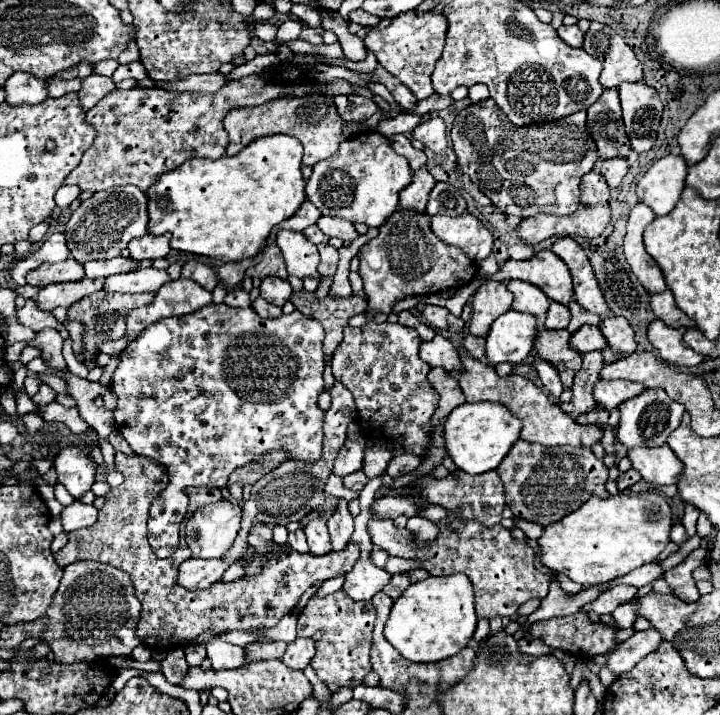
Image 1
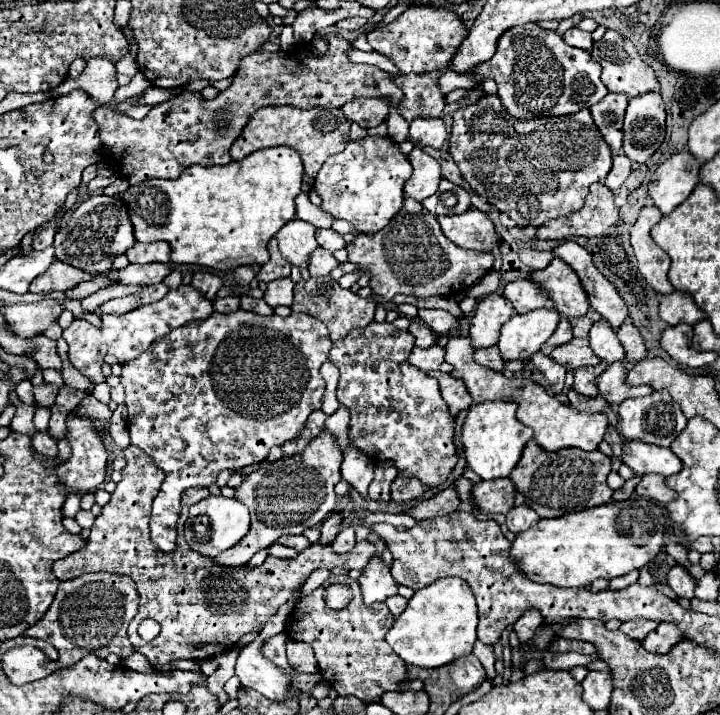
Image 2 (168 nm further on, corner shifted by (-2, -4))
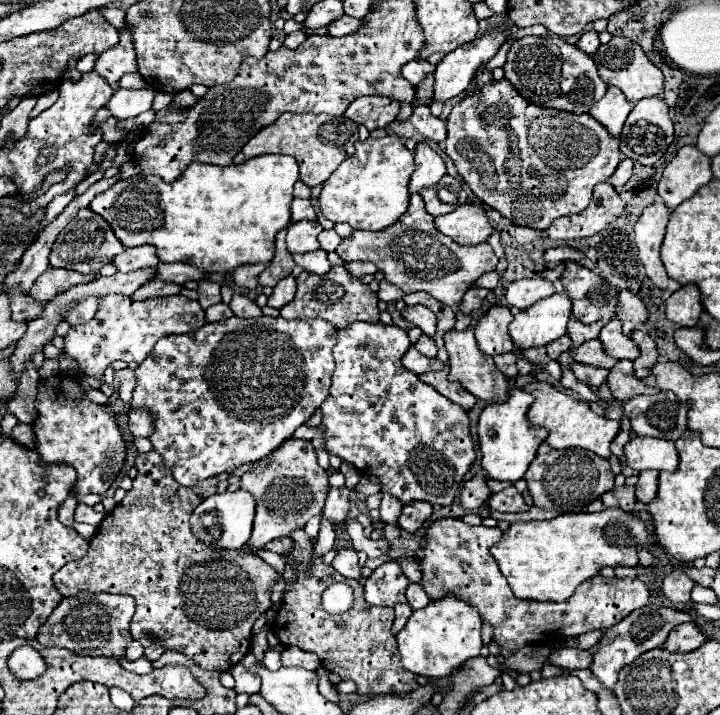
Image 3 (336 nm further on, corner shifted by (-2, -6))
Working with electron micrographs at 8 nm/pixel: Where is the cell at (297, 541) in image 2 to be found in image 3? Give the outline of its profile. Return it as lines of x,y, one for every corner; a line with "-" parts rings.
290,537
276,539
276,541
272,541
272,543
266,543
266,549
268,549
268,551
274,551
274,553
284,555
284,553
288,553
288,551
292,549
292,539
290,539

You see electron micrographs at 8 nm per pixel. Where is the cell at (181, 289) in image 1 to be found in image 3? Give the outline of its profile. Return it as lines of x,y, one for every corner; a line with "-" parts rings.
104,295
100,297
100,307
90,323
70,327
64,337
64,351
74,357
84,375
92,375
100,380
104,377
104,369
122,359
142,363
152,351
154,343
164,335
178,335
198,331
204,325
204,309
198,301
190,301
186,297
154,297
146,301
134,301
124,295

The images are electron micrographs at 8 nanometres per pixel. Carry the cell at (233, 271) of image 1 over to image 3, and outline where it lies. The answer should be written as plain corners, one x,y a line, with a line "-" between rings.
254,263
254,265
242,265
242,267
236,267
232,271
232,277
234,277
234,283
238,287
246,287
246,289
256,289
258,287
258,275
264,271
266,265
262,263

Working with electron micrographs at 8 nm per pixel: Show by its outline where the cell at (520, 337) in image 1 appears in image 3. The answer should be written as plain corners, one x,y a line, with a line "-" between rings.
556,291
548,299
540,299
528,309
514,315
510,335
518,349
548,345
566,333
572,313
572,299
566,291

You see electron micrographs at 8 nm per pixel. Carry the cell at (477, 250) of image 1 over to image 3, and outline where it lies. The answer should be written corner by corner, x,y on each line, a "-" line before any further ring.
464,203
456,207
452,213
436,217
434,225
440,233
452,237
460,245
478,245
486,241
492,233
484,209
472,203

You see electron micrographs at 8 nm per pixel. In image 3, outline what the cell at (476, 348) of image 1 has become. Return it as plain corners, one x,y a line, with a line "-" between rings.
502,353
502,355
496,355
496,357
494,357
498,369
500,369
506,377
516,377
516,375
518,375
516,359
518,359
518,357
516,357
514,353

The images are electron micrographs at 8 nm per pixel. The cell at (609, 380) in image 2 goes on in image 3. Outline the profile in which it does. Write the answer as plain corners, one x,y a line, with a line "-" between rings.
618,361
616,367
610,369
608,375
608,385
616,401
628,401
636,395
650,395
656,393
656,389
644,385
636,375
632,361

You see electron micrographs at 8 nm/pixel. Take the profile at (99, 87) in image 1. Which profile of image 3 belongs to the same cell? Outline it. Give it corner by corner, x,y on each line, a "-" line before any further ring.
126,23
124,29
120,31
120,41
116,47
104,51
98,61
96,61
96,71
112,85
118,87
118,79
124,73
134,73
138,71
136,59
134,59
134,45
132,45
132,31
130,25

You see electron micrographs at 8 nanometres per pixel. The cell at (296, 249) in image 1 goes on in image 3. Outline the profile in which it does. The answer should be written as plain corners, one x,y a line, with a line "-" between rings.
298,221
288,227
286,245
290,253
310,253
316,251
318,245
318,233
322,231
322,225
318,221

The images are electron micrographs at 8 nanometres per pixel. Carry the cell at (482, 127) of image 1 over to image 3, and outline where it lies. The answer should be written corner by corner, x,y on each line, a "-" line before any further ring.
508,79
488,81
480,91
476,91
476,93
470,95
470,97
464,97
458,105
452,107
452,111
450,111
448,119
446,119
446,125
448,125
446,155
454,161
456,171
462,175
462,179
464,179
466,185
472,189
472,193
474,193
484,205
488,205
490,209
496,209
502,217
510,219
514,225
532,227
532,229
538,229
538,231
548,229
550,223
552,223
554,219
558,219
558,217
584,211
584,209
588,207
588,203
590,203
594,185
596,185
596,183
602,183
602,181
608,181
608,177
614,173
614,169
616,169
618,163
622,161
622,155
620,155
616,137
610,135
608,129
606,129
600,121
592,119
592,115
588,115
588,113
576,115
576,113
566,113
566,111
552,111
550,107
536,107
534,103
528,103
522,95
516,95
516,89
508,83

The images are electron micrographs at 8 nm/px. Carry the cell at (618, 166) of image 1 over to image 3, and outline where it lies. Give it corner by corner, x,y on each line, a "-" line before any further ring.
624,159
624,161
616,167
614,175
608,179
608,183
612,183
616,191
620,191
620,189
622,189
622,185
630,179
630,175
632,175
632,165
634,165
634,163
632,163
632,159

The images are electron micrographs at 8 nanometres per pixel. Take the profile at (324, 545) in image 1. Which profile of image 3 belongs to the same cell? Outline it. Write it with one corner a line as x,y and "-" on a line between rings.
330,487
322,515
332,519
334,525
340,525
348,517
348,511
350,511
350,491
346,487
340,489

